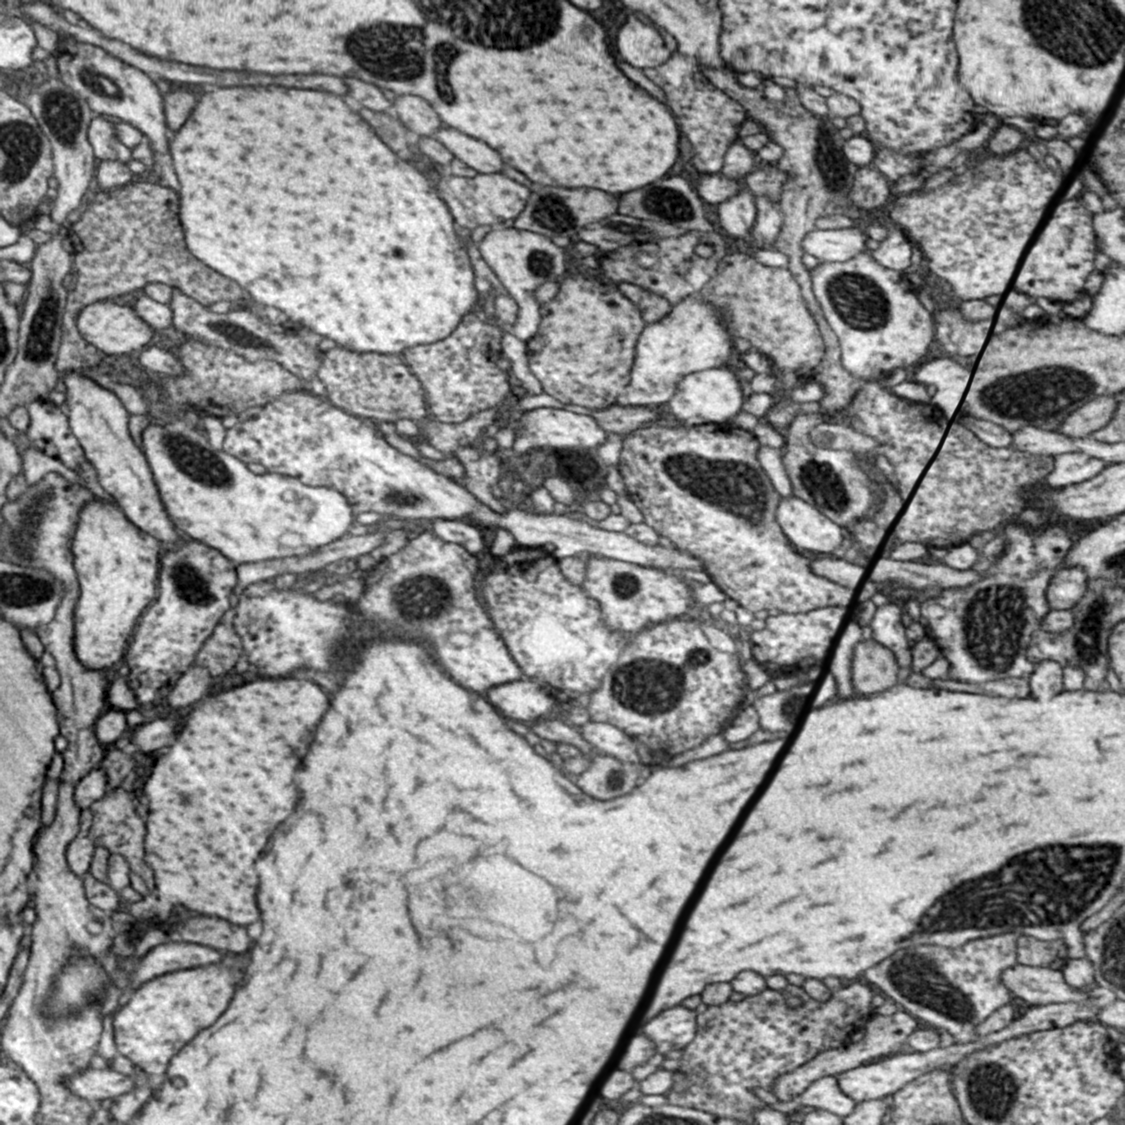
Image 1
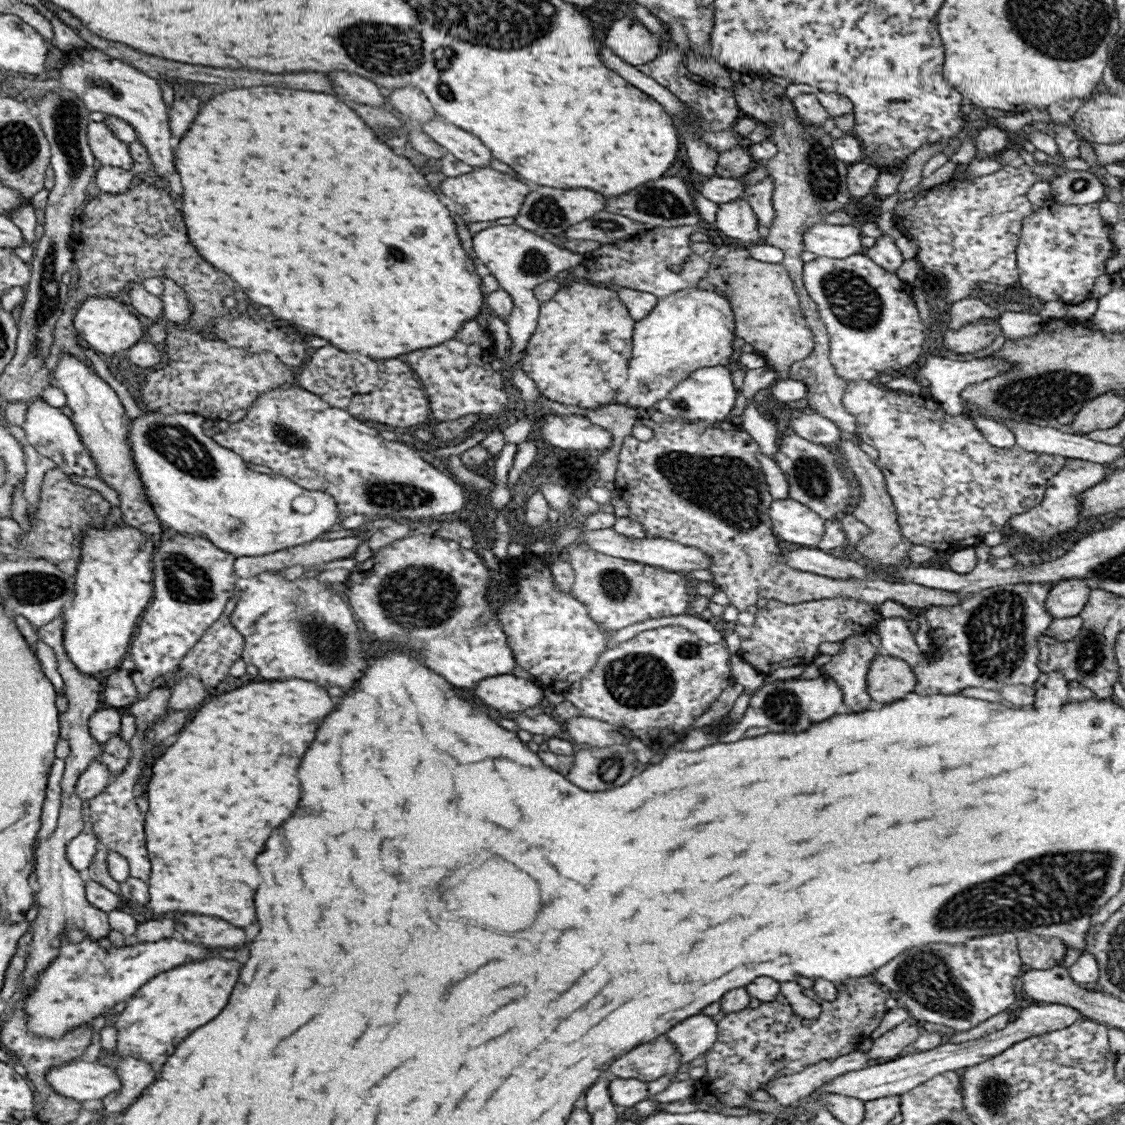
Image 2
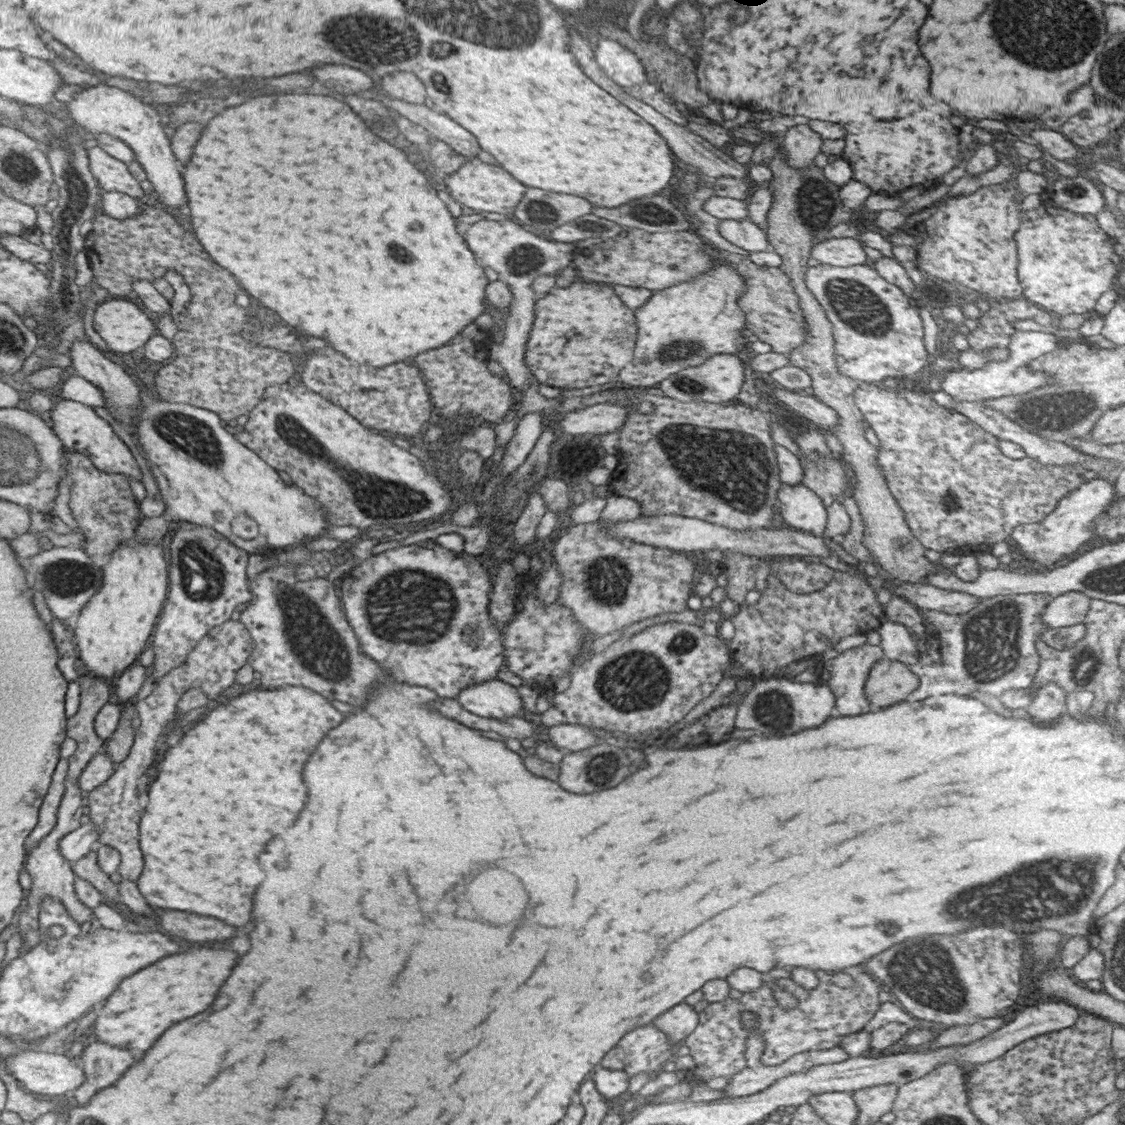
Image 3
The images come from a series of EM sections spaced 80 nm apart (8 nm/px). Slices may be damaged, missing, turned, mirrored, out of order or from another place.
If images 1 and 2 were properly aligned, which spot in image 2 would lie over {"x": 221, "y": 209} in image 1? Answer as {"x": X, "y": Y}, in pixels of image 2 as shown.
{"x": 220, "y": 208}

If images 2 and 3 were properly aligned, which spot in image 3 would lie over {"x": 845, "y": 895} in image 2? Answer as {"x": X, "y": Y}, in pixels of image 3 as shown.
{"x": 833, "y": 892}

